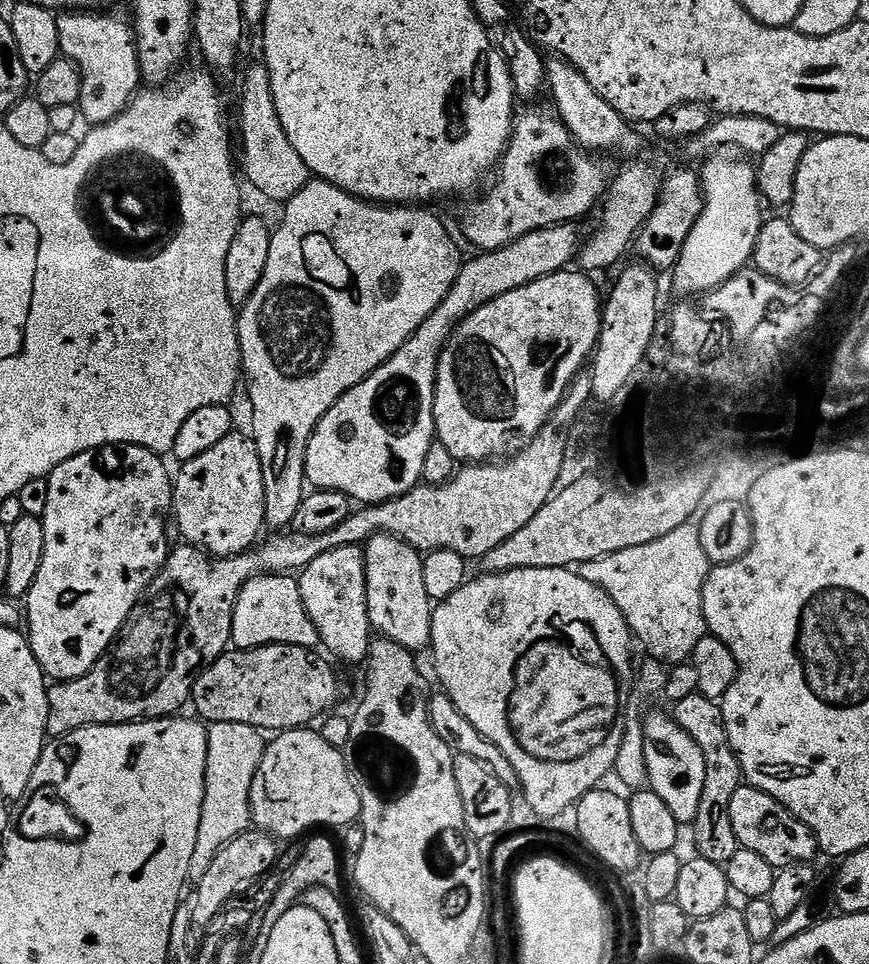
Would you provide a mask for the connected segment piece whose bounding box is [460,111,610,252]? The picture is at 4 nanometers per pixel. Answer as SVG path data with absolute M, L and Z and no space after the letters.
M551 111L523 112L515 117L508 149L500 157L494 172L496 181L493 182L492 189L485 196L477 195L477 200L465 210L464 217L460 220L465 238L480 252L498 250L512 240L517 240L519 236L525 236L539 228L580 222L595 204L597 207L601 203L610 184L610 176L604 173L603 166L596 161L599 159L577 144L559 116Z

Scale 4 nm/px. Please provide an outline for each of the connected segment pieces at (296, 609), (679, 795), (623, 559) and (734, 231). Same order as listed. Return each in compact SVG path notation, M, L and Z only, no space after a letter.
M261 574L251 576L242 586L234 606L232 619L232 644L237 649L265 648L271 644L285 644L299 648L315 649L320 635L302 606L300 581L292 574Z
M649 713L643 719L644 759L646 761L647 783L672 811L682 826L696 820L702 789L706 780L706 762L698 744L669 715Z
M689 522L678 526L678 530L670 530L666 538L658 538L654 542L646 542L646 546L634 546L626 550L618 550L614 554L604 556L600 560L591 560L579 565L579 574L594 586L598 586L622 610L635 643L645 648L647 655L660 661L665 666L675 666L691 661L694 646L708 632L708 624L704 620L702 594L704 583L710 571L706 558L706 550L702 550L700 529Z
M716 154L713 160L704 164L704 169L699 169L700 186L704 189L704 209L700 211L698 222L694 222L694 230L686 238L680 251L676 267L671 269L672 284L680 292L700 292L707 294L712 289L722 286L732 275L738 274L749 267L750 261L756 254L756 243L760 228L766 219L765 209L762 207L760 191L756 185L756 169L747 159L731 160L731 155Z

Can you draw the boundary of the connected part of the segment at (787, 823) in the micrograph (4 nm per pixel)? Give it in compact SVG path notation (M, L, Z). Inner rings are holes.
M742 786L730 802L730 826L734 826L736 841L746 850L754 850L770 866L777 870L791 864L806 864L818 856L814 834L786 806L782 806L770 794L751 786Z

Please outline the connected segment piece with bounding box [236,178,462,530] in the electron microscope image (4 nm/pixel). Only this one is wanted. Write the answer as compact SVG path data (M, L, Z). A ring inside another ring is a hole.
M311 179L308 185L294 198L290 198L283 205L284 217L280 220L280 225L272 232L270 242L270 258L266 258L266 271L262 273L262 282L258 282L258 290L250 294L250 298L239 309L236 318L236 329L238 330L238 342L240 343L240 363L242 365L242 376L248 380L248 400L252 403L252 432L250 438L256 443L258 458L262 462L262 486L264 487L264 522L272 530L291 529L294 522L294 514L298 514L298 506L302 506L306 495L306 481L304 471L306 470L306 450L318 422L358 382L366 379L371 372L378 370L378 366L386 363L390 357L403 344L410 339L438 310L442 298L450 294L450 286L454 286L454 278L458 278L462 257L456 249L456 244L452 241L452 236L448 233L448 228L424 206L385 206L374 204L370 200L363 200L338 186L334 186L329 180Z

